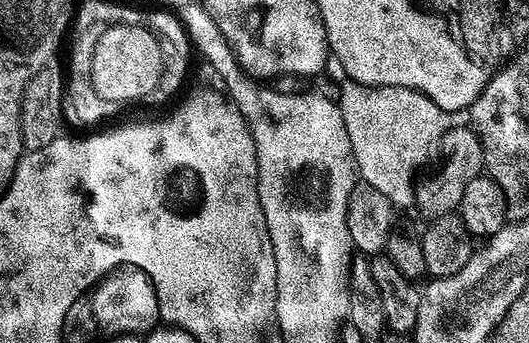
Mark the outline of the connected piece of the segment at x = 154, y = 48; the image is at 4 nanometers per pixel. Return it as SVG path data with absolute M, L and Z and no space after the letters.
M137 21L120 23L99 37L99 45L95 45L95 57L91 64L91 81L99 97L126 105L136 99L148 100L156 85L163 80L161 70L166 70L166 67L159 43L145 25Z

